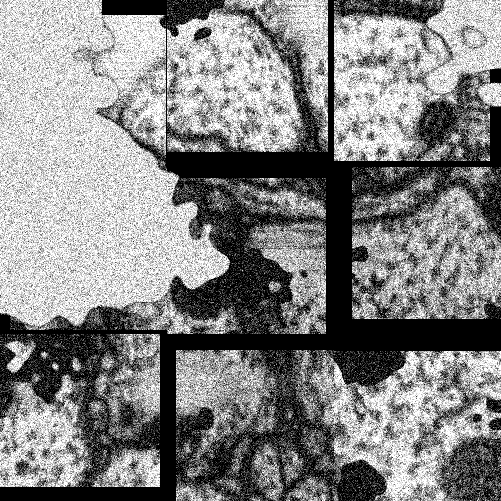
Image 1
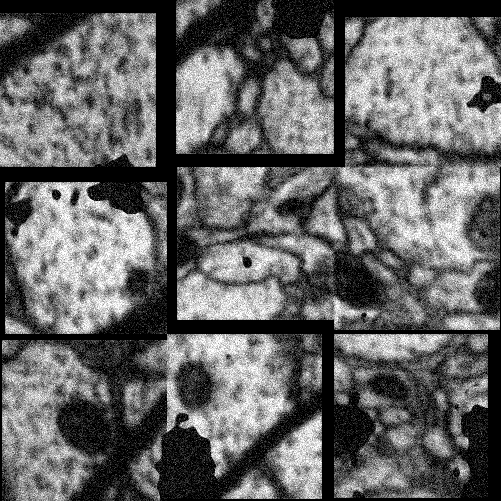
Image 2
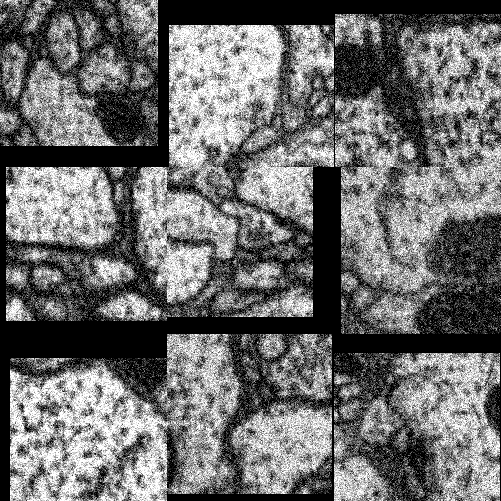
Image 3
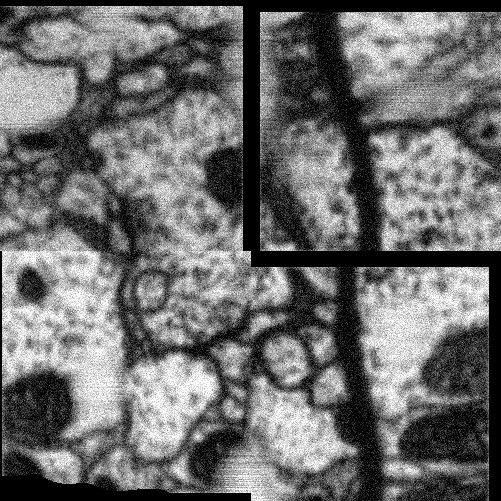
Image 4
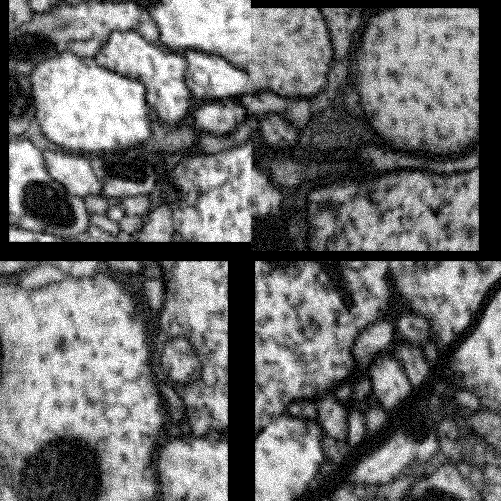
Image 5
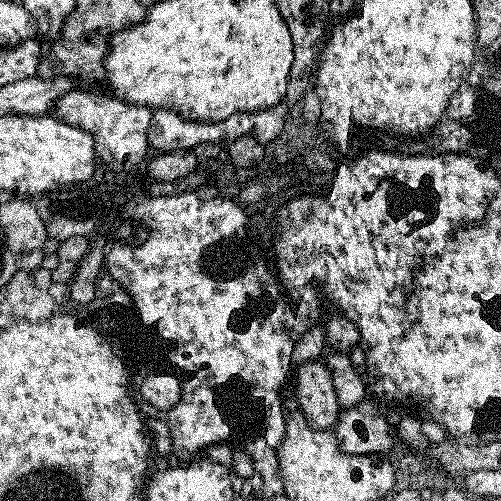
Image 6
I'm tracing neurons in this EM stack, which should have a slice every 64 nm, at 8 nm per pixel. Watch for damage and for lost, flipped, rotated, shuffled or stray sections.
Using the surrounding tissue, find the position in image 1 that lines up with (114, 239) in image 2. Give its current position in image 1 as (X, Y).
(415, 81)

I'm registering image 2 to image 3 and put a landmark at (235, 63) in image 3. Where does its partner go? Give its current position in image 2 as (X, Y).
(109, 244)

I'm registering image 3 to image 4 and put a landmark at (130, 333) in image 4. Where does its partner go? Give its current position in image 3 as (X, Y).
(250, 384)

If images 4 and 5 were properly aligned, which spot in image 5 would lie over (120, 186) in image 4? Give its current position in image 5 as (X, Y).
(185, 228)

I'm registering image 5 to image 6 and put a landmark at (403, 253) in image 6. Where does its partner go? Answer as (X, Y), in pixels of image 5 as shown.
(468, 239)

